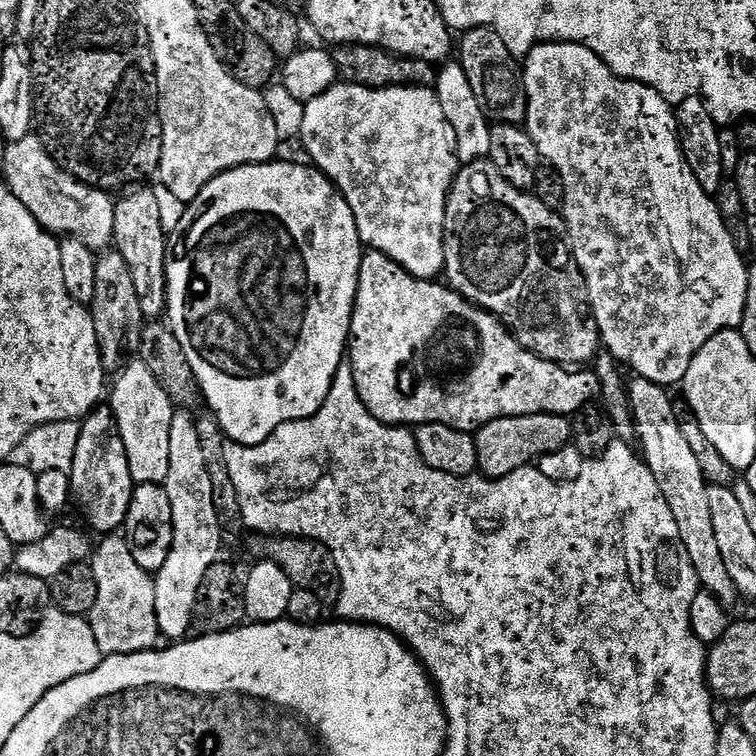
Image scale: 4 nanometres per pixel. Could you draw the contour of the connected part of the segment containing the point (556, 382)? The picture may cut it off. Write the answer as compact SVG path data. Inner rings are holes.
M377 250L365 251L360 258L356 305L352 311L352 330L348 334L346 356L351 363L356 389L364 405L381 420L399 422L404 426L438 422L468 432L477 429L486 421L496 420L500 416L529 416L530 414L538 414L541 410L560 410L563 409L560 407L564 404L564 396L570 395L572 384L576 384L580 380L579 374L576 373L579 371L557 364L555 360L544 360L535 352L531 352L529 348L524 348L497 316L487 312L485 308L474 307L472 301L461 296L455 288L436 280L420 280L419 277L412 276L411 273L407 272L398 262L389 258L385 252Z

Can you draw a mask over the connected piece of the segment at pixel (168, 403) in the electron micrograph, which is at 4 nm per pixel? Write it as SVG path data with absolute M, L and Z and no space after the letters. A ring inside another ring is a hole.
M143 362L135 363L125 363L124 373L117 378L113 388L111 385L110 407L116 415L116 425L126 446L133 481L161 484L170 466L170 422L174 415L174 401Z

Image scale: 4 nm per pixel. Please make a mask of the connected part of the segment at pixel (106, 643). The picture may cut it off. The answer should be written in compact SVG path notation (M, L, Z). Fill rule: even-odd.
M108 534L104 540L95 545L90 557L90 563L94 570L94 582L98 582L98 598L94 602L92 611L87 613L86 619L92 625L94 638L98 642L101 653L104 656L123 656L126 652L146 652L157 647L156 639L161 639L158 626L158 614L154 610L154 594L156 593L156 581L153 573L142 570L138 562L134 562L132 547L127 539L120 534Z

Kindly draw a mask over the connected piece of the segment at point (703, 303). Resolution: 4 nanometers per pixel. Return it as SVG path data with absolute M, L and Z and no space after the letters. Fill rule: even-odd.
M537 42L528 49L522 64L524 97L528 99L526 127L530 138L538 146L541 157L556 167L560 180L564 183L564 227L572 256L588 287L588 304L592 308L592 319L600 331L603 347L621 365L629 364L637 377L644 377L656 384L671 386L683 381L686 370L690 370L692 355L697 352L715 332L724 328L739 329L744 317L746 294L748 293L748 269L744 264L741 245L737 244L730 230L724 225L722 214L715 199L698 182L694 170L690 168L680 145L676 113L673 105L665 100L661 92L639 80L628 80L607 64L603 58L587 44L575 42Z

